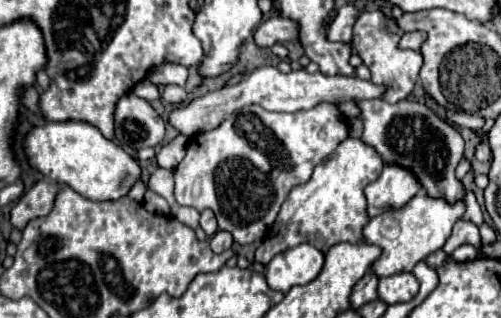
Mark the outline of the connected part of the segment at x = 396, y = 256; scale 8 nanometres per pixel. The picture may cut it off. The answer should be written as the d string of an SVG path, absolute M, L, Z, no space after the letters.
M418 193L412 201L408 201L402 209L392 209L380 213L378 217L370 219L364 227L364 243L372 243L382 247L380 259L372 265L372 271L378 277L394 275L402 271L412 271L416 263L424 261L428 253L438 251L444 247L446 239L452 233L454 223L466 213L466 205L462 201L442 201L442 197L430 197L428 193Z

